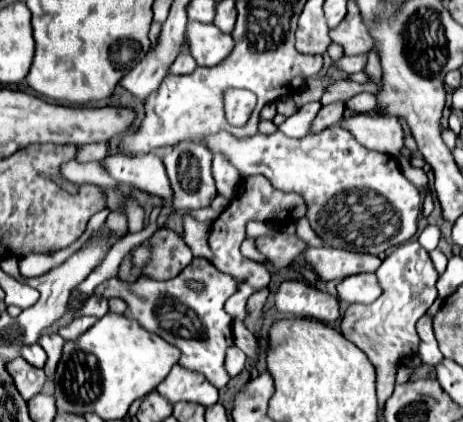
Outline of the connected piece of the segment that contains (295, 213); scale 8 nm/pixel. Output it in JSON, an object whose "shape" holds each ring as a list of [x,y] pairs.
{"shape":[[[248,176],[242,180],[234,200],[230,202],[230,206],[218,216],[218,220],[212,224],[212,234],[210,234],[210,248],[214,252],[214,260],[212,264],[224,272],[230,274],[238,280],[238,290],[236,290],[236,298],[228,300],[228,314],[234,320],[244,320],[246,314],[246,302],[248,298],[266,288],[270,284],[270,272],[266,270],[264,264],[248,260],[240,254],[240,244],[246,238],[244,226],[250,220],[274,220],[274,222],[296,222],[298,218],[302,218],[306,214],[306,206],[304,200],[300,198],[300,194],[292,194],[292,192],[282,192],[278,188],[274,188],[268,178],[264,176]]]}

